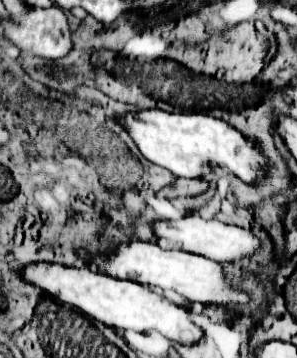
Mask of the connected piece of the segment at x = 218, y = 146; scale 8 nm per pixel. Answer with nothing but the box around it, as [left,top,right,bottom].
[120,109,272,185]

